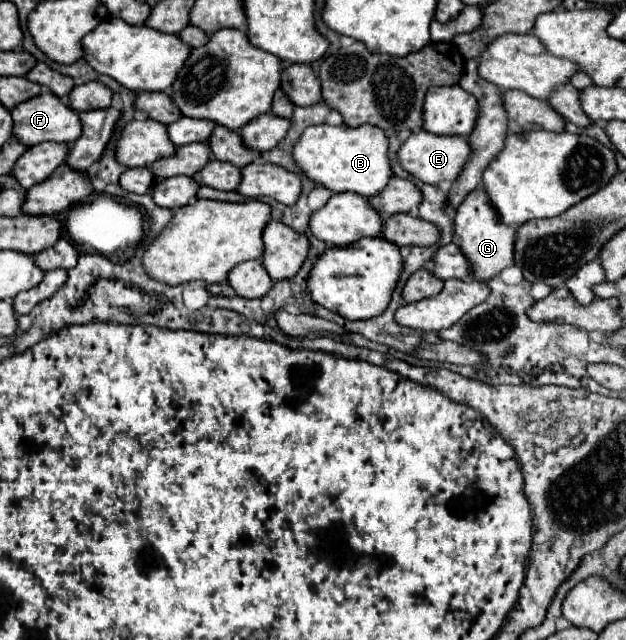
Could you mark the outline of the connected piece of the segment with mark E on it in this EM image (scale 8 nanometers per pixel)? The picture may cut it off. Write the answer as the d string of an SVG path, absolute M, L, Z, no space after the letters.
M413 132L407 142L401 144L397 150L399 166L409 172L413 178L425 182L425 184L441 184L441 182L453 182L455 176L463 170L463 164L467 162L467 156L471 152L471 146L463 136L431 136L429 132Z

